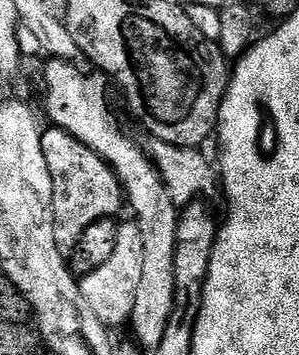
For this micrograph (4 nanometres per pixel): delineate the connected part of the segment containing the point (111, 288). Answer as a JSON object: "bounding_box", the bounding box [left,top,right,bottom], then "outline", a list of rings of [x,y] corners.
{"bounding_box":[79,222,145,330],"outline":[[[125,222],[119,224],[117,230],[117,247],[113,255],[107,259],[97,270],[79,280],[81,292],[89,302],[90,309],[97,314],[101,322],[111,330],[116,330],[130,321],[133,314],[133,305],[137,302],[137,285],[141,283],[141,266],[145,250],[145,242],[141,239],[141,230],[138,223]]]}

